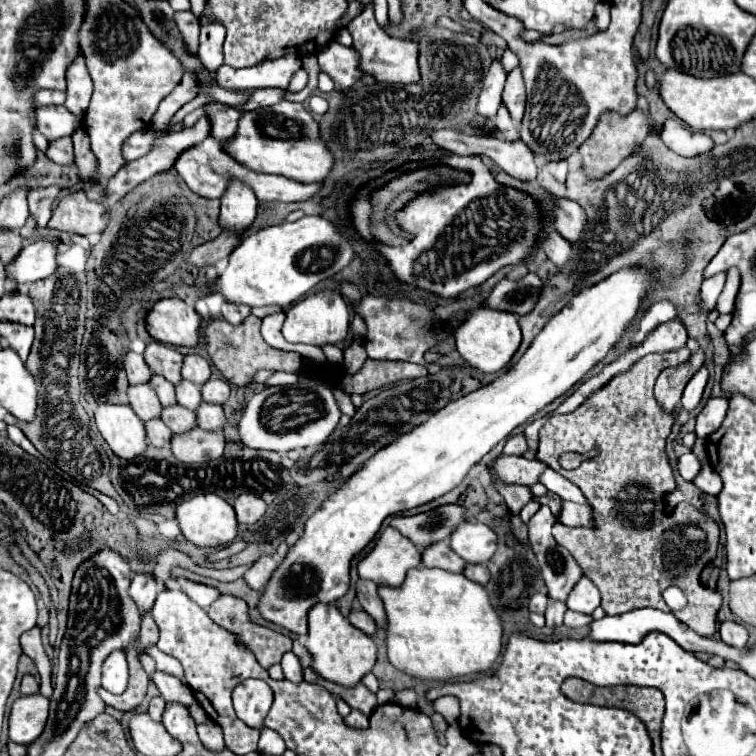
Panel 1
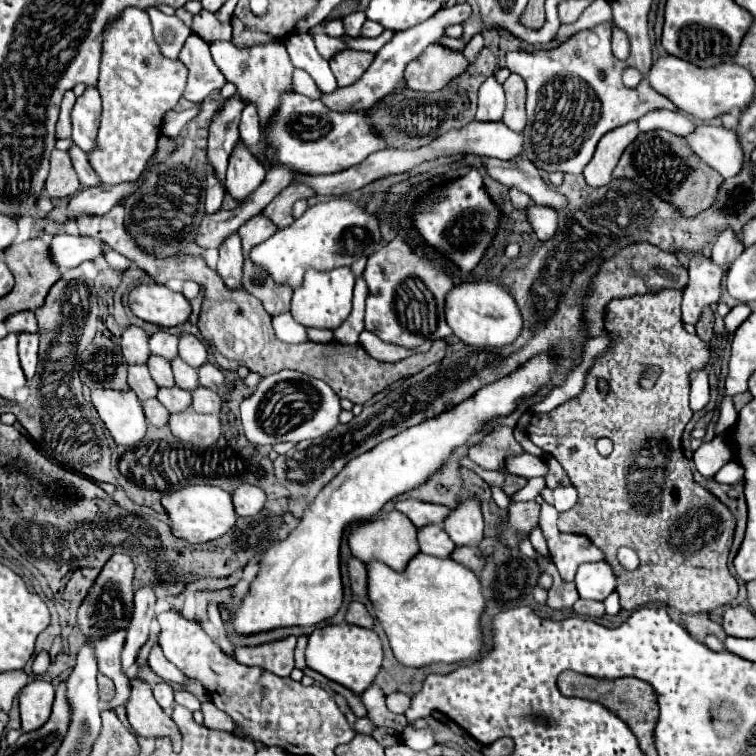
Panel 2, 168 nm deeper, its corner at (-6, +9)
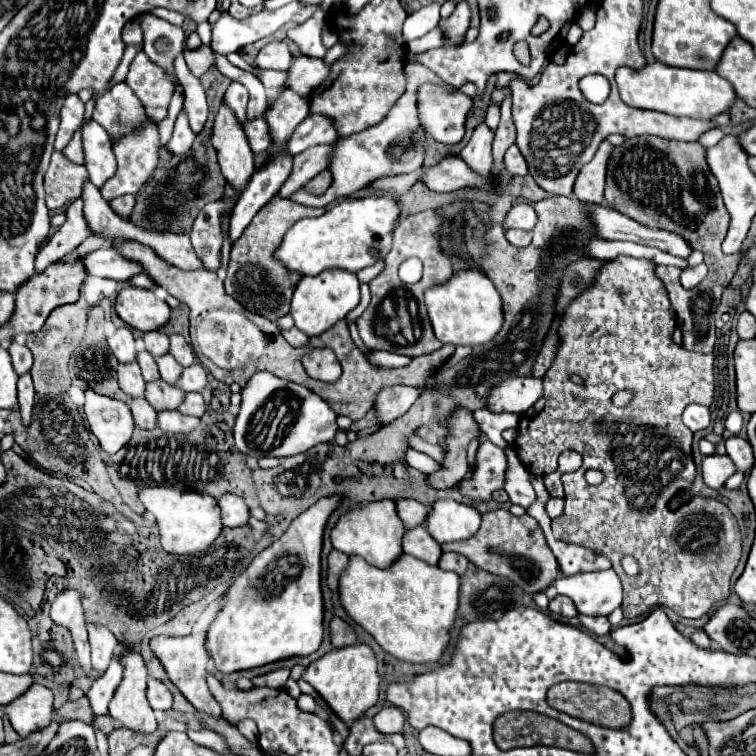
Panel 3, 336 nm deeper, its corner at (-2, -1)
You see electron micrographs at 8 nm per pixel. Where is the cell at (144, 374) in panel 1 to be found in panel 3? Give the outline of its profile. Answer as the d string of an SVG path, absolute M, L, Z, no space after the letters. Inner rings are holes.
M117 328L115 334L111 334L107 338L109 342L109 348L111 352L115 354L115 358L121 362L121 364L129 364L129 362L135 362L137 358L137 350L135 350L135 336L129 328Z

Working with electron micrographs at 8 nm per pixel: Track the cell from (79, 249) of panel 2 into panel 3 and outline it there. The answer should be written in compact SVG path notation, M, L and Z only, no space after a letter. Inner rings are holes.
M99 248L79 258L79 262L83 262L83 268L87 270L89 276L101 276L101 278L131 280L135 274L143 272L141 264L123 258L117 250L111 248Z

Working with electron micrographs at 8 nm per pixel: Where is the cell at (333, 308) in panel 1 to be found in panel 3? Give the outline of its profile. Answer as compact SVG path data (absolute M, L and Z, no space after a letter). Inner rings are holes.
M325 270L317 276L303 276L293 292L291 300L291 316L295 320L295 326L305 332L307 336L323 334L323 330L329 330L335 322L343 320L355 306L359 304L359 280L355 274L347 270Z

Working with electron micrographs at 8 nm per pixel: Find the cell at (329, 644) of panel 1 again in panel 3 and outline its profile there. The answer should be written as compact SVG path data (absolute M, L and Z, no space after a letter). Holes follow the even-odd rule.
M353 644L343 646L339 650L331 650L323 654L319 660L311 662L303 676L305 682L309 682L323 700L333 708L333 712L345 722L351 724L359 716L365 714L369 706L373 706L379 700L379 674L377 674L377 658L371 646L367 644Z

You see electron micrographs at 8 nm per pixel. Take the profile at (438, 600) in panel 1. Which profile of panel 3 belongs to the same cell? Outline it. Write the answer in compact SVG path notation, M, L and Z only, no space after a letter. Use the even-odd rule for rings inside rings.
M403 554L391 568L375 568L359 556L351 556L339 580L339 596L349 616L361 624L377 644L403 662L439 662L451 640L451 628L459 610L459 576L439 566L429 566Z

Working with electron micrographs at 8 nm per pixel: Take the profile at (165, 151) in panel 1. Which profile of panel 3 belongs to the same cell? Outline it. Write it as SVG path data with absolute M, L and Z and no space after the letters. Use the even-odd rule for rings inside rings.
M77 198L69 204L65 210L65 224L47 240L47 244L39 250L35 260L35 270L45 270L51 262L61 260L63 256L71 254L87 236L91 236L91 230L87 230L87 220L83 218L83 200Z

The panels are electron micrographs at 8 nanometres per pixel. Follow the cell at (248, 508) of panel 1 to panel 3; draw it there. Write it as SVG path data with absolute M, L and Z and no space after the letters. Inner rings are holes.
M223 494L219 498L219 508L221 508L221 518L223 526L245 526L249 524L249 506L241 496L235 494Z

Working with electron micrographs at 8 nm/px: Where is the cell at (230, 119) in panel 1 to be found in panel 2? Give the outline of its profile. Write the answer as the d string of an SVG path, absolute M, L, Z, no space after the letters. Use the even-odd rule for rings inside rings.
M247 104L243 110L239 132L241 132L241 140L247 144L247 148L257 150L255 144L259 144L259 140L261 140L261 128L259 128L259 116L251 104Z

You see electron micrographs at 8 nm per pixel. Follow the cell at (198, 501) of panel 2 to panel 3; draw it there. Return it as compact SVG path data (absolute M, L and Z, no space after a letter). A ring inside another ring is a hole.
M147 486L139 492L143 506L157 518L161 530L161 546L171 554L197 554L205 552L215 538L221 534L221 514L219 504L209 494L181 492L169 486Z

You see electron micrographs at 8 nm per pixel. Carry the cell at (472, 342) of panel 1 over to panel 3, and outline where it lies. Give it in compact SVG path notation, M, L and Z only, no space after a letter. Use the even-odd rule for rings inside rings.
M461 270L443 286L429 288L425 292L425 304L433 332L443 344L483 346L499 334L499 328L503 328L503 300L493 282L477 270Z

